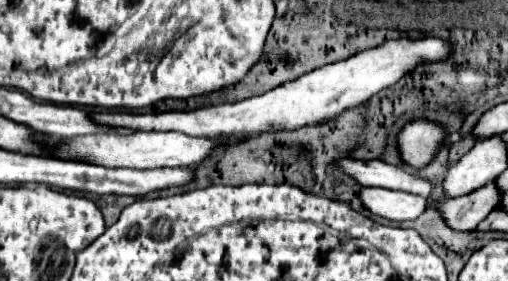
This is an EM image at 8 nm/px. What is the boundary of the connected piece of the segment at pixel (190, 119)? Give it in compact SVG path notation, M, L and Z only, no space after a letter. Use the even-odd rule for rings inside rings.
M436 36L426 38L396 38L388 40L376 48L358 52L346 60L326 64L316 68L292 82L284 82L262 96L252 96L234 104L218 104L204 106L192 112L152 112L152 114L130 114L130 112L100 112L94 114L100 124L116 124L130 126L144 132L184 132L188 136L224 136L224 134L252 134L258 136L262 132L278 132L278 130L296 130L308 124L320 124L322 120L332 120L332 116L340 114L346 108L352 108L380 90L396 84L400 78L412 74L418 66L430 62L442 62L450 58L454 46L450 40L442 40Z

